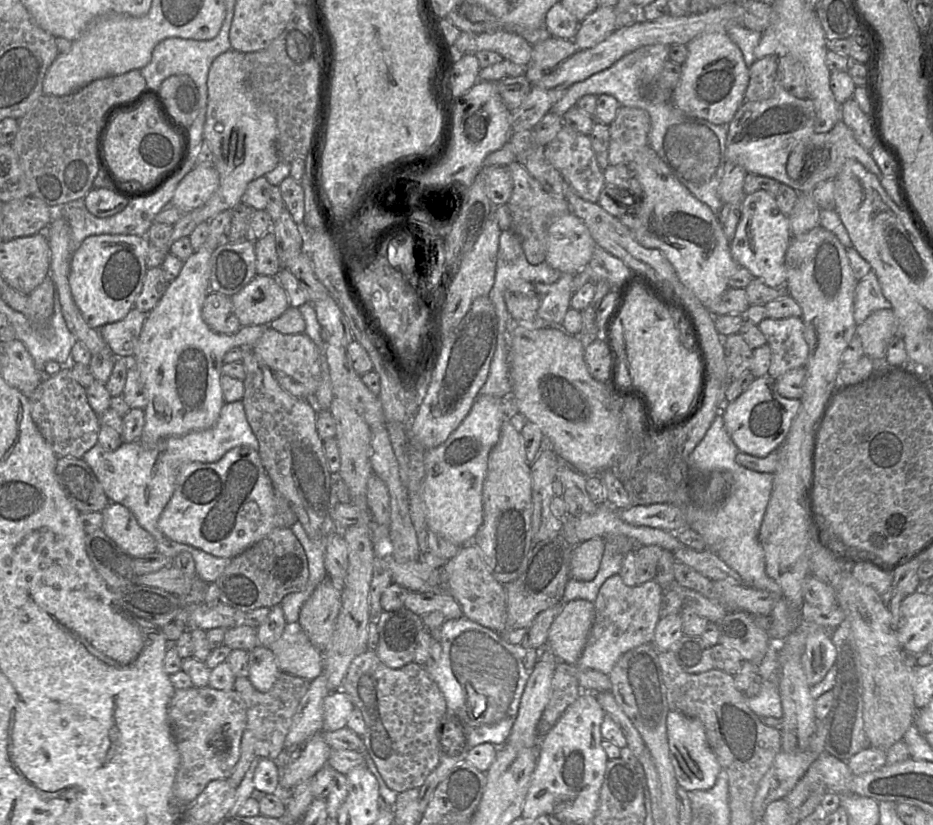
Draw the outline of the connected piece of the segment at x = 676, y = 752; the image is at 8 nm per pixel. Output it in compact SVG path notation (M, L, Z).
M672 710L667 716L667 738L670 758L678 785L686 791L706 791L710 789L722 770L707 743L702 723L697 719Z

